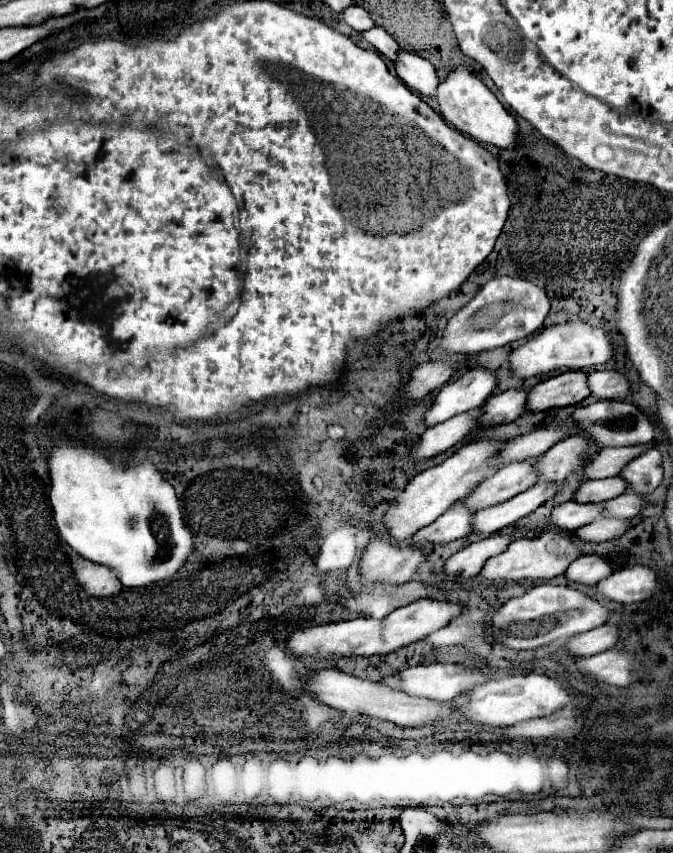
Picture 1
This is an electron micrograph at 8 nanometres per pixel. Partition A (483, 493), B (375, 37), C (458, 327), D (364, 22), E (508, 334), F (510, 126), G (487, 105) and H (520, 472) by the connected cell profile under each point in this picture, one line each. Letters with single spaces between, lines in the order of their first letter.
A H
B
C E
D
F G

